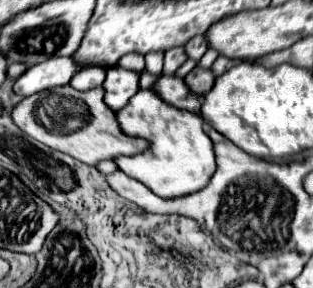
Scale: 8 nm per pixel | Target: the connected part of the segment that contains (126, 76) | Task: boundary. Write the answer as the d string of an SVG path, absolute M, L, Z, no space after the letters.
M111 67L107 69L103 89L105 89L105 105L111 111L119 111L139 91L139 73L121 67Z

